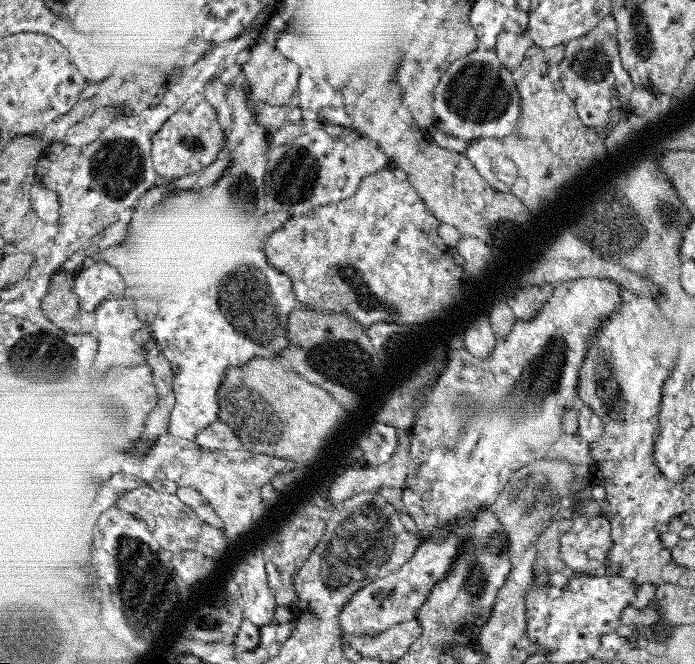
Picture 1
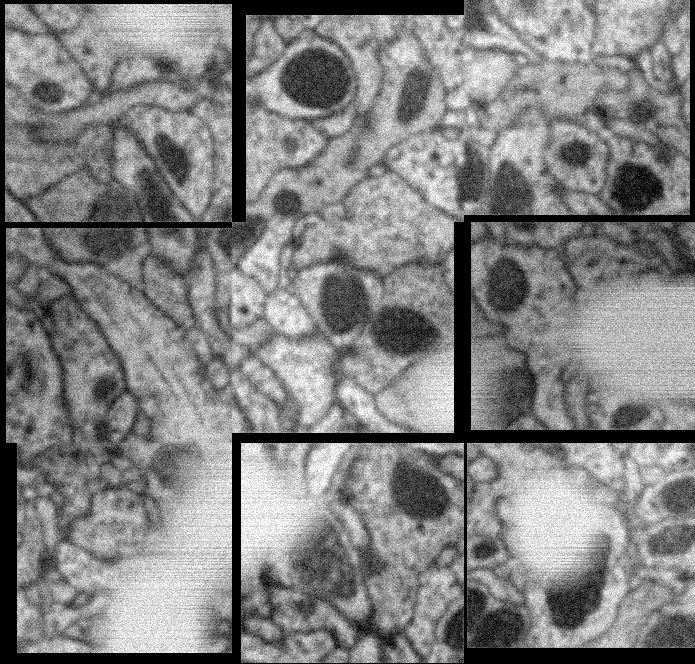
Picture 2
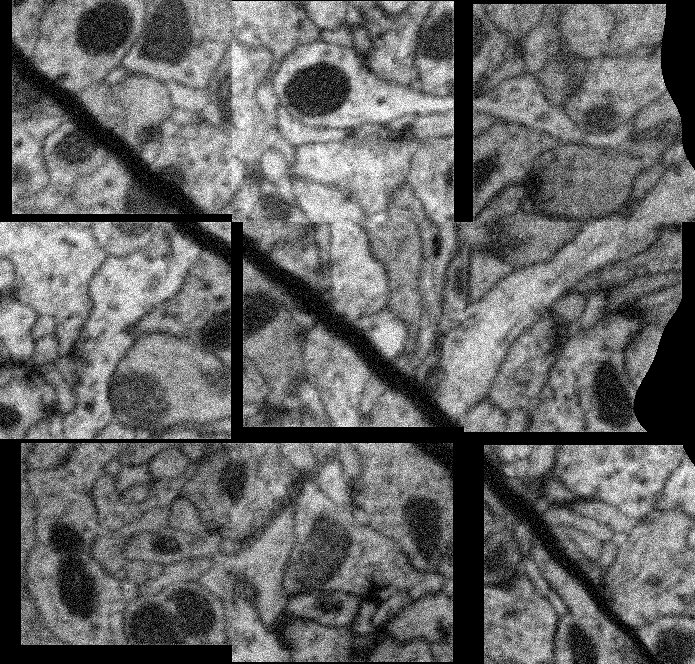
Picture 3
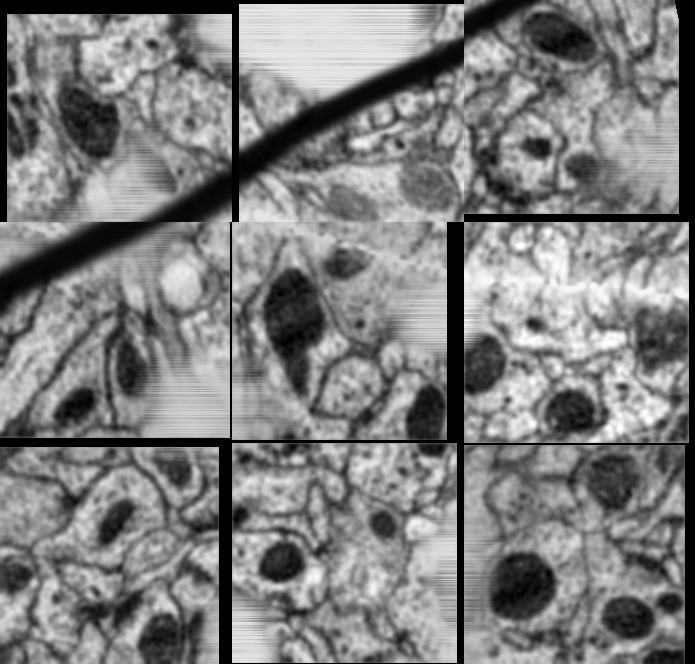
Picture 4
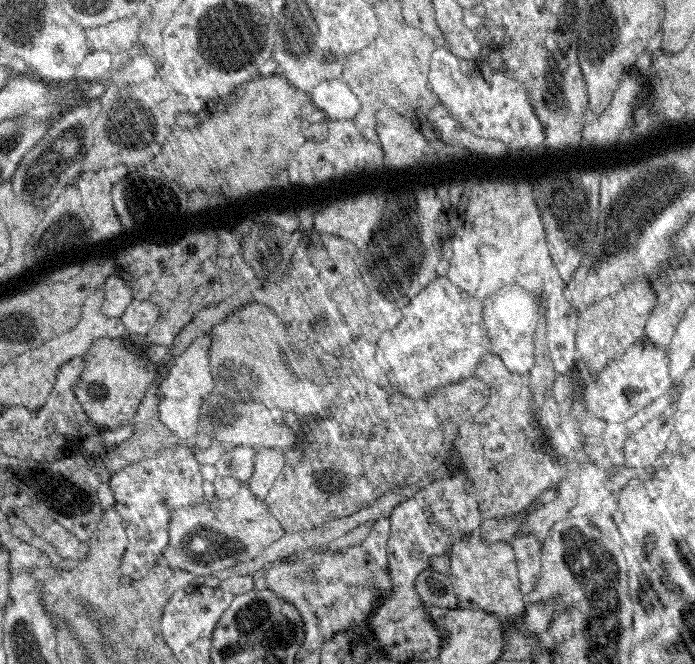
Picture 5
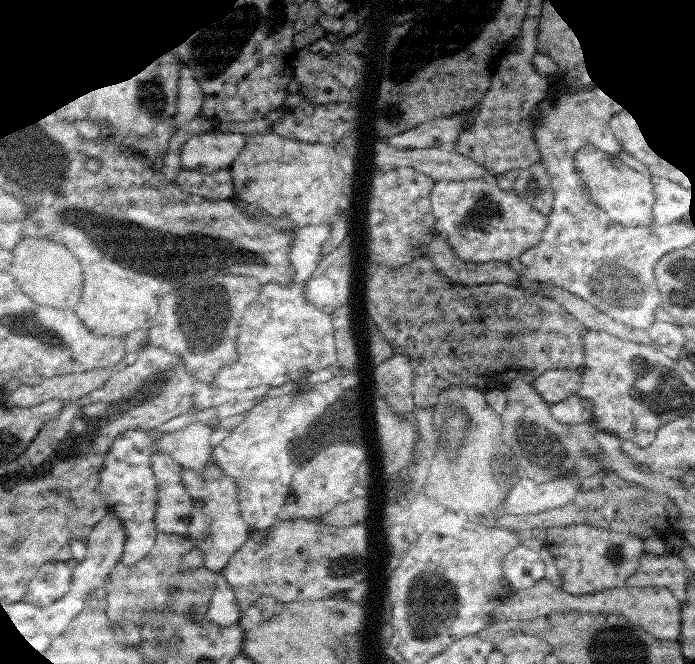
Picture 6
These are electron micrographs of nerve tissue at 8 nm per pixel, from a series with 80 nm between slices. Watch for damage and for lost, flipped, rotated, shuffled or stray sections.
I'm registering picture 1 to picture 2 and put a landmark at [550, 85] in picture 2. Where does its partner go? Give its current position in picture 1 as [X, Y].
[209, 72]

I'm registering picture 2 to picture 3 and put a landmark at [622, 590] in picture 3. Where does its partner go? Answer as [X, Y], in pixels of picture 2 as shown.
[34, 543]

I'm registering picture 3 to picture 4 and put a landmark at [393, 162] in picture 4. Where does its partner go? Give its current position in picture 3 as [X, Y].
[160, 415]

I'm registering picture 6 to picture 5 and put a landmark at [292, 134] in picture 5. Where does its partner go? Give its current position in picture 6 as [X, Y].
[289, 611]

